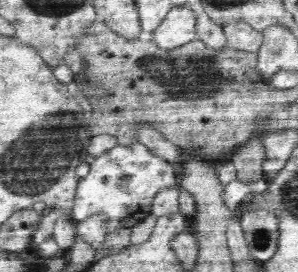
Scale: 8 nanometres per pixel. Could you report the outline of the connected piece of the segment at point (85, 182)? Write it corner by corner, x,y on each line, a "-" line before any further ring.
134,142
128,147
118,144
110,151
95,157
90,163
90,171
78,182
72,218
75,222
92,214
106,214
107,231
132,228
151,213
152,200
161,189
178,184
178,175
170,162
156,156
142,142

